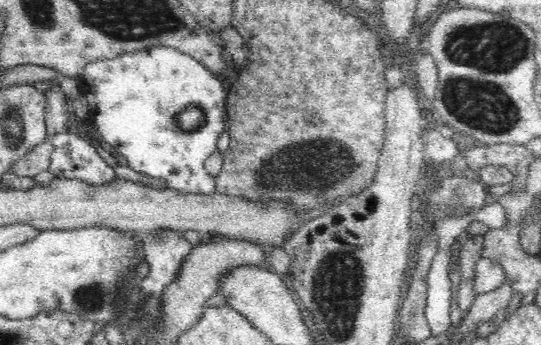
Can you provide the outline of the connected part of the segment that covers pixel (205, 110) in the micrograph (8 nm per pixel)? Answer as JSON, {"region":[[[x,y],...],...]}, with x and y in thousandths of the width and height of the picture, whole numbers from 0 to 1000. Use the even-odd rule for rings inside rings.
{"region":[[[288,133],[165,180],[146,235],[165,304],[174,397],[200,432],[229,452],[237,484],[266,510],[299,522],[318,551],[348,562],[396,562],[401,554],[397,513],[379,493],[379,472],[401,435],[403,397],[418,380],[420,275],[410,238],[377,186],[323,139]]]}

